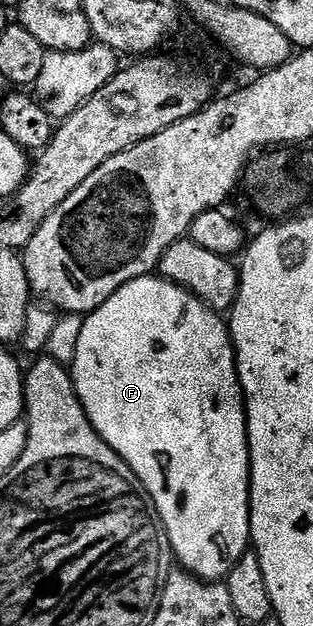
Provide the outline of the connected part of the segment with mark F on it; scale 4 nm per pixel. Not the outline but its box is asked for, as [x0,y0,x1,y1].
[68,276,251,583]

